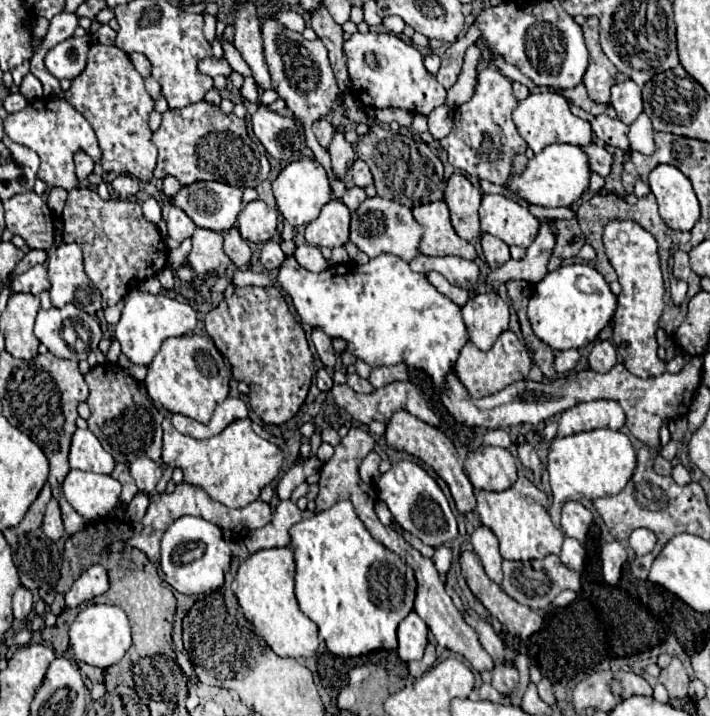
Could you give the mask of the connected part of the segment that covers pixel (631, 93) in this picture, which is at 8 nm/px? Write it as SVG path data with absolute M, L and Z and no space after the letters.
M632 79L616 83L612 87L612 107L616 109L622 123L632 125L636 117L642 113L640 87Z

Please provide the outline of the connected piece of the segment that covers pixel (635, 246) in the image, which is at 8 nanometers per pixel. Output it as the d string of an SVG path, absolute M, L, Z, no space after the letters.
M610 221L604 229L604 247L612 267L618 273L622 293L618 297L618 307L614 313L614 333L612 341L624 363L624 367L638 377L662 375L662 363L656 357L658 343L658 319L664 311L664 279L660 273L656 239L634 221Z

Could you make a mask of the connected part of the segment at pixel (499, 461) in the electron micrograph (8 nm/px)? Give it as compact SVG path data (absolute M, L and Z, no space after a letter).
M478 447L474 449L464 471L474 489L506 491L516 483L516 459L504 447Z

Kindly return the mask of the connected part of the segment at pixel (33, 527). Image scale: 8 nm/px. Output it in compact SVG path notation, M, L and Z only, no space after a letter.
M46 483L44 489L40 491L38 499L32 503L32 507L28 509L28 513L20 521L20 525L4 531L4 537L6 537L6 541L8 541L8 545L12 549L12 559L14 559L14 565L18 569L20 581L30 591L32 589L46 589L46 593L54 591L54 587L56 587L56 583L60 579L60 553L58 553L58 547L54 547L54 541L46 539L44 531L42 531L44 509L46 509L50 497L52 497L50 485Z

